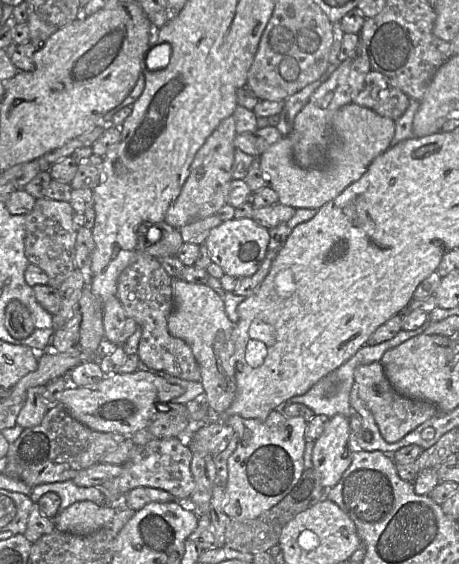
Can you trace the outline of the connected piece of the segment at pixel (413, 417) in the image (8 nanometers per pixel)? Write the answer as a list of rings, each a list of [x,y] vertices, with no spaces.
[[[380,361],[358,366],[354,371],[354,382],[358,385],[359,397],[372,413],[382,437],[388,443],[399,441],[420,424],[439,413],[438,407],[432,402],[399,394],[387,379]]]

